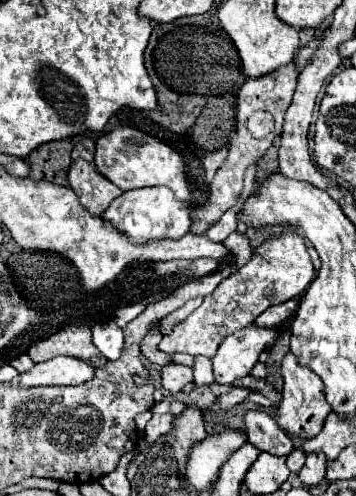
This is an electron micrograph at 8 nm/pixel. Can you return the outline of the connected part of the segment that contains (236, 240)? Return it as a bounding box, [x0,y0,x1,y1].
[223,232,252,270]

